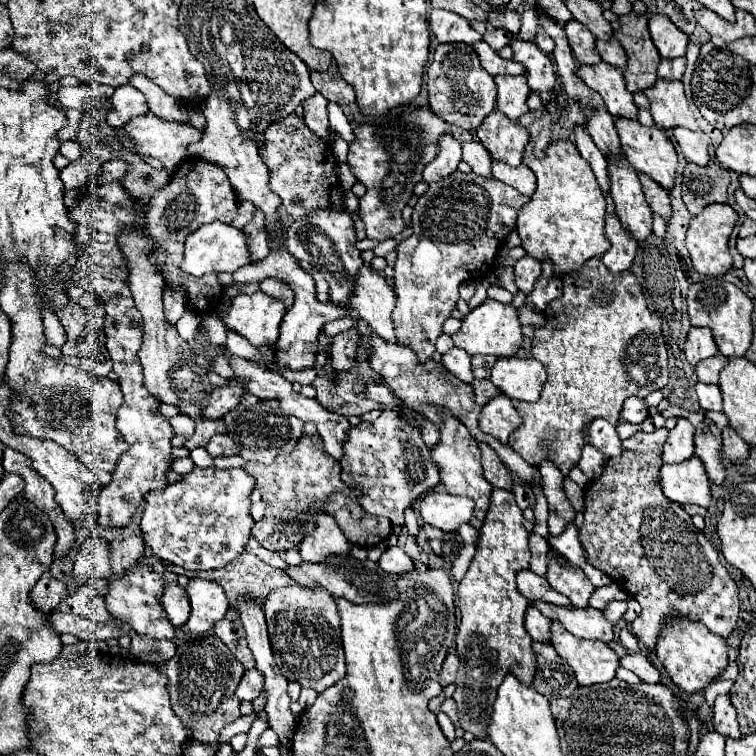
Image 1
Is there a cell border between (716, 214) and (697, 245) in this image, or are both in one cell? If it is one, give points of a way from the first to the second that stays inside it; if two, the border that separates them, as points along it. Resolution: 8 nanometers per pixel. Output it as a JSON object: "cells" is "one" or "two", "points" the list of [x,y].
{"cells":"one","points":[[701,236]]}

